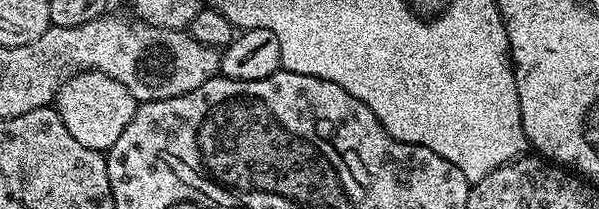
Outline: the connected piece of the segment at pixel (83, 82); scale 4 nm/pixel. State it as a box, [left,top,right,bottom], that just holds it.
[57,70,136,152]

